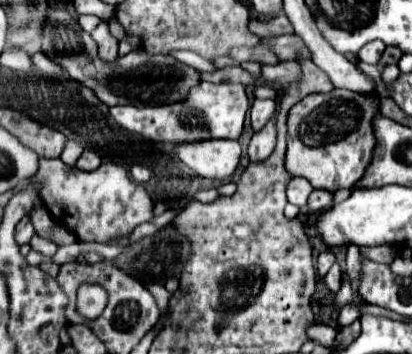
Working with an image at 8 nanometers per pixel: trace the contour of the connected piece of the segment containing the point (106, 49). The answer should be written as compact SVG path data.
M100 19L98 27L90 35L96 41L98 55L102 55L102 59L116 59L118 57L118 39L110 33L106 19Z

